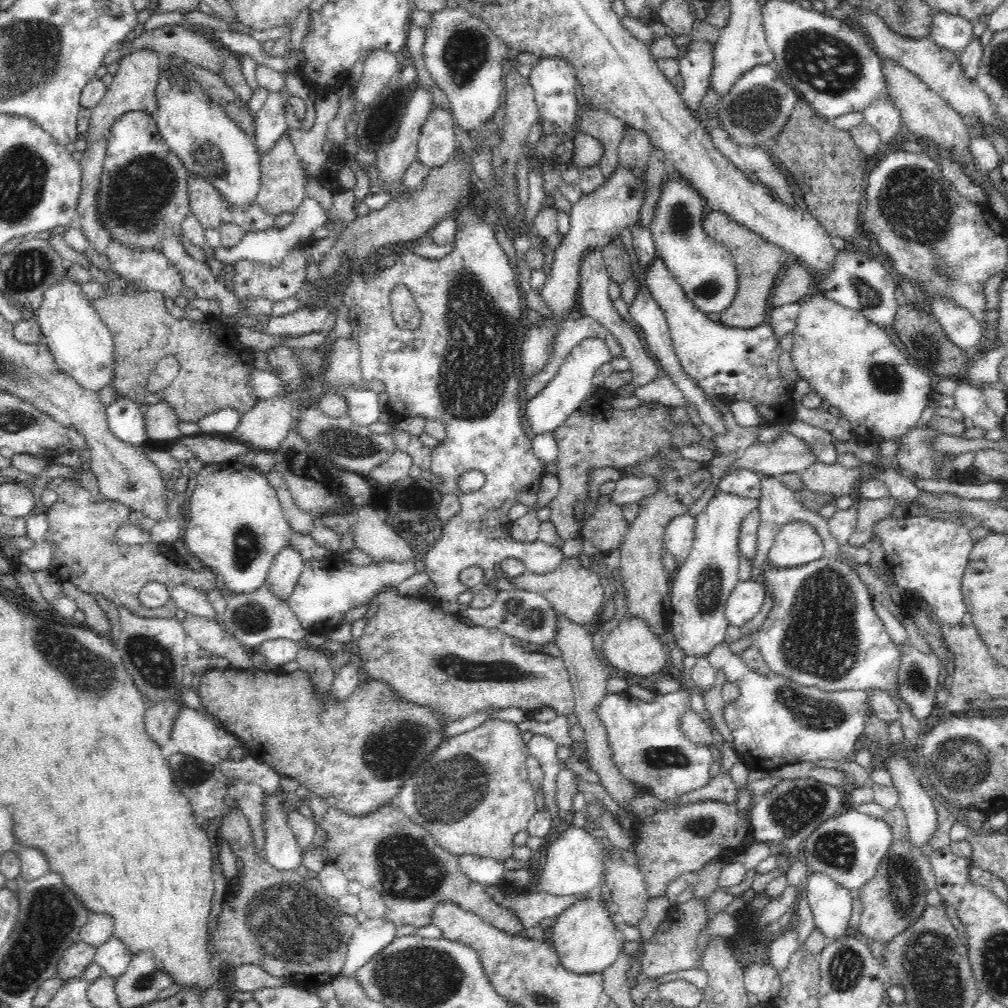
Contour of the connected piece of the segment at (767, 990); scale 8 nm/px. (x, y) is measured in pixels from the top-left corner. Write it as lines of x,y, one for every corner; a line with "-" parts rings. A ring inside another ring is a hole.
752,964
743,970
743,981
748,992
756,994
759,1000
767,1004
779,994
783,982
778,971
765,964

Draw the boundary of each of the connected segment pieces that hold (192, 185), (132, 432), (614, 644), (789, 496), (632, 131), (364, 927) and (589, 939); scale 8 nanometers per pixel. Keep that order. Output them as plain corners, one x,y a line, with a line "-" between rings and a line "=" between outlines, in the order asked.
195,173
188,176
188,200
192,213
200,221
205,229
217,230
218,226
224,222
222,212
230,209
221,198
220,191
204,177
=
117,396
106,407
107,423
109,429
113,432
113,436
120,440
121,443
129,443
136,448
144,448
149,446
151,441
146,432
146,417
144,417
146,407
142,403
132,400
130,397
=
624,616
609,633
604,633
604,652
612,666
618,670
653,678
661,674
662,668
668,666
669,653
666,644
653,634
650,625
644,620
632,616
=
758,473
758,476
761,480
762,496
760,496
759,499
759,526
756,534
756,545
753,548
754,558
752,559
754,559
756,566
754,566
754,570
752,570
752,580
761,580
763,562
769,553
770,547
773,545
776,533
785,524
798,521
806,522
816,528
816,531
818,531
818,534
822,537
826,545
826,556
838,559
854,571
858,570
858,566
861,564
852,561
846,553
840,552
838,544
833,542
832,535
830,535
830,531
828,531
828,519
824,519
814,510
804,508
802,504
795,499
795,491
786,488
776,477
763,475
762,473
=
628,127
623,135
624,138
617,149
617,166
621,166
621,168
646,166
648,157
654,149
648,133
636,129
636,127
=
367,918
359,924
356,931
349,938
347,955
344,966
338,977
345,977
355,973
363,967
374,954
386,948
397,935
396,925
392,925
388,918
=
598,892
592,897
588,894
588,897
578,899
561,912
552,924
552,946
558,962
566,971
576,975
591,975
606,970
616,962
621,950
622,940
615,925

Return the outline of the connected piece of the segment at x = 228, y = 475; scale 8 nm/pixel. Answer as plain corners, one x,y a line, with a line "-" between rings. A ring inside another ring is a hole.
240,459
225,464
206,463
194,475
197,485
189,497
189,520
182,541
188,557
214,571
223,587
238,595
251,595
266,581
275,556
284,547
294,547
305,560
331,557
332,549
320,546
310,534
291,530
276,489
264,473
241,464

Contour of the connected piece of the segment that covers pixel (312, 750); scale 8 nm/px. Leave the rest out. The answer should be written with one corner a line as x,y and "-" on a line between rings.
229,667
223,670
214,668
202,674
197,691
198,697
200,697
200,701
202,701
202,705
204,705
208,714
216,718
221,728
240,739
240,743
246,748
248,754
272,766
280,773
280,776
290,777
290,779
298,781
300,785
308,789
309,793
313,792
314,795
317,795
319,800
325,803
329,809
346,813
349,816
371,815
378,808
383,807
384,804
395,802
404,783
411,779
414,772
426,762
427,758
430,758
438,750
438,746
446,739
442,737
442,731
450,722
450,719
446,719
444,713
436,711
432,705
412,704
411,701
402,700
391,689
391,685
387,684
386,680
380,680
379,677
370,677
369,679
364,677
348,697
340,699
340,697
334,695
332,689
325,695
322,695
318,691
316,683
314,683
312,673
306,671
306,669
298,669
293,673
286,673
281,670
262,671
262,669
255,667
248,669
232,669

